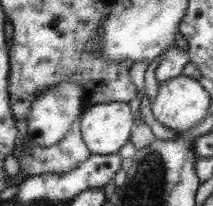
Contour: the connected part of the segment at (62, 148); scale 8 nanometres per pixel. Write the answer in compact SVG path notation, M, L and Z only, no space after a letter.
M79 119L74 127L57 145L40 147L26 143L20 148L20 173L29 176L41 174L65 173L78 167L91 156L90 148L84 141Z

